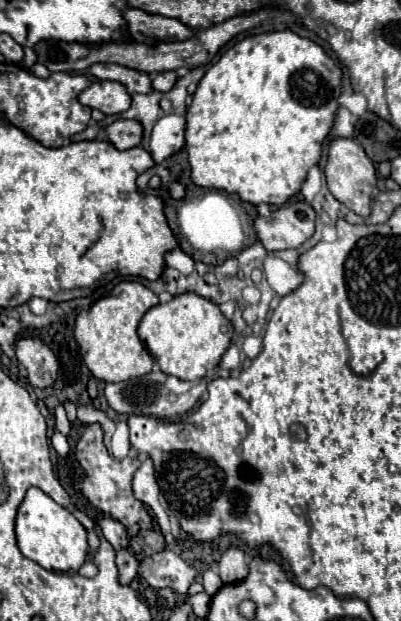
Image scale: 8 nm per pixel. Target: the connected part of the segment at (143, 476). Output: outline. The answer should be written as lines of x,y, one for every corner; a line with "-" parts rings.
143,456
143,462
133,476
133,494
137,500
147,504
153,511
160,530
165,536
166,548
177,551
177,543
171,533
168,515
158,500
159,486
157,486
155,468
149,456

